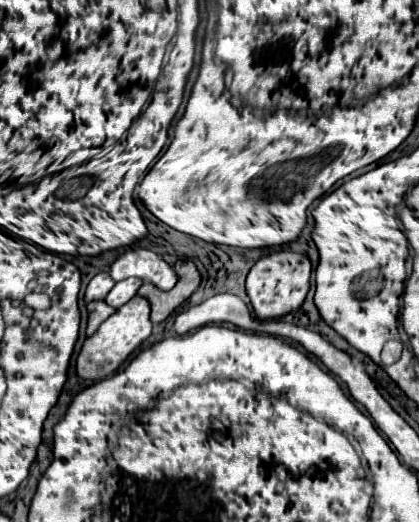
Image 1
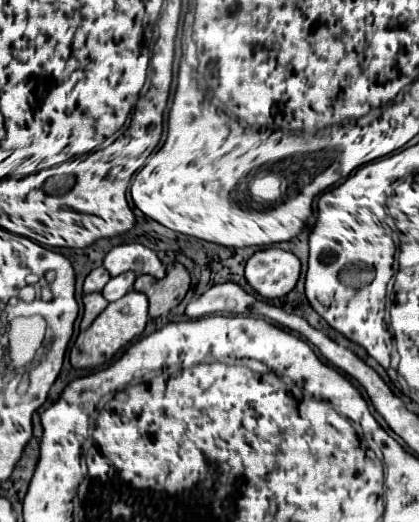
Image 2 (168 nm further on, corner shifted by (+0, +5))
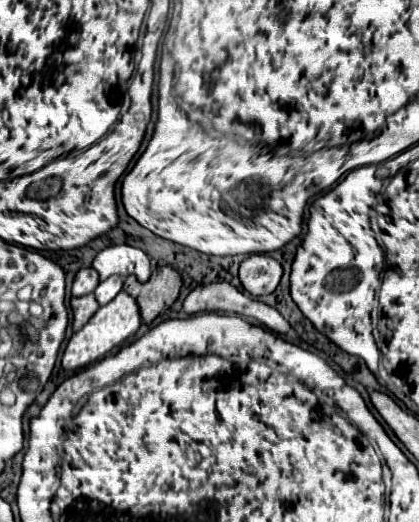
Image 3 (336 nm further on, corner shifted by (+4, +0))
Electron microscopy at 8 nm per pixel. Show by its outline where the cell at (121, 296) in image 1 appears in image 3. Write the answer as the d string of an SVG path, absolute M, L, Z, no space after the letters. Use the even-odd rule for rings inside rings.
M111 276L111 278L103 280L103 282L95 288L93 294L95 294L97 302L103 306L103 304L111 302L111 300L121 292L121 288L123 288L123 278L121 278L121 276Z

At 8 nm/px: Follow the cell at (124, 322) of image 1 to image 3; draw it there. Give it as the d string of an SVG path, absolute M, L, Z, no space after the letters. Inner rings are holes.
M119 292L109 304L101 306L95 312L95 318L91 318L91 322L87 322L87 326L83 326L83 330L75 332L69 338L67 348L63 352L63 358L61 358L63 368L65 370L79 370L79 368L85 368L85 366L97 362L99 358L109 354L113 348L117 348L119 344L129 340L137 332L139 326L141 326L139 306L135 304L135 300L127 292Z

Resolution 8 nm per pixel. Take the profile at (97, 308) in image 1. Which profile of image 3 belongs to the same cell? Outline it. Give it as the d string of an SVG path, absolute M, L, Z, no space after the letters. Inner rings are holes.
M93 294L81 296L81 298L71 298L71 310L73 310L73 330L81 330L87 320L97 312L99 304Z

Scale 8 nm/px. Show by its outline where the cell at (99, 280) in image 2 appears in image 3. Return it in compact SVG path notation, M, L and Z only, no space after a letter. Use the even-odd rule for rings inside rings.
M83 268L77 272L75 280L73 280L73 288L71 288L71 294L73 296L85 296L85 294L91 294L99 284L99 276L95 274L93 268Z

